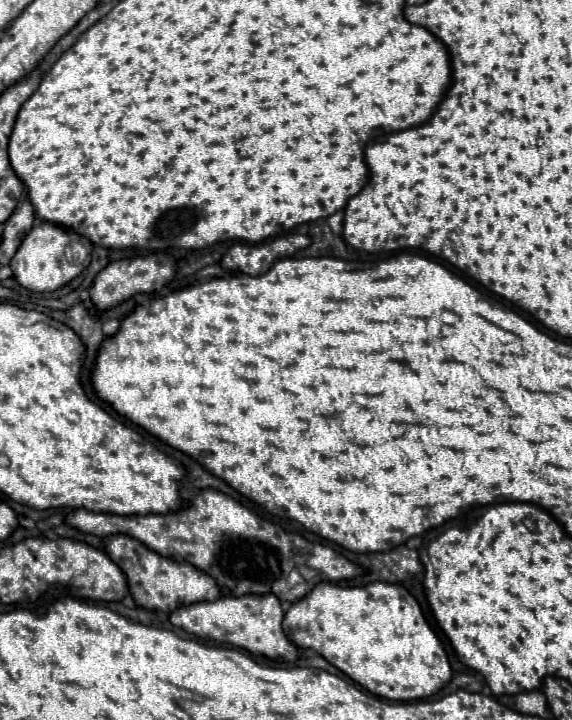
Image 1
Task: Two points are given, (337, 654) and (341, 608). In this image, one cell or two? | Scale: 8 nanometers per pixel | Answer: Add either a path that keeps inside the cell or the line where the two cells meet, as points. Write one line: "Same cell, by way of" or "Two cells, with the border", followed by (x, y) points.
Same cell, by way of (361, 633)

